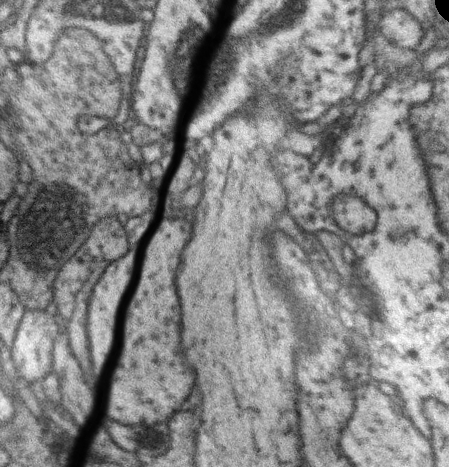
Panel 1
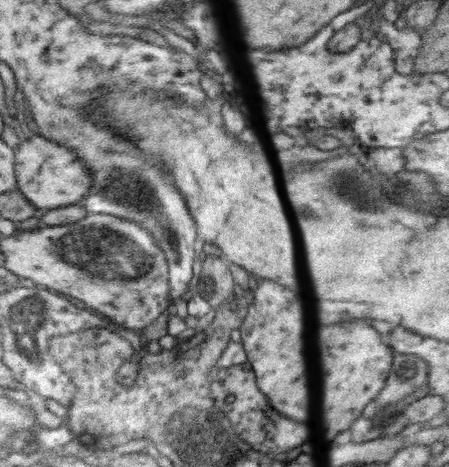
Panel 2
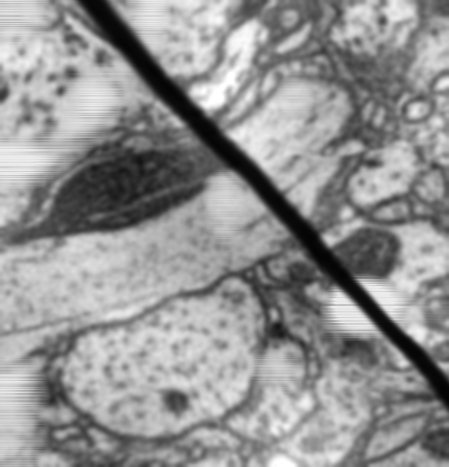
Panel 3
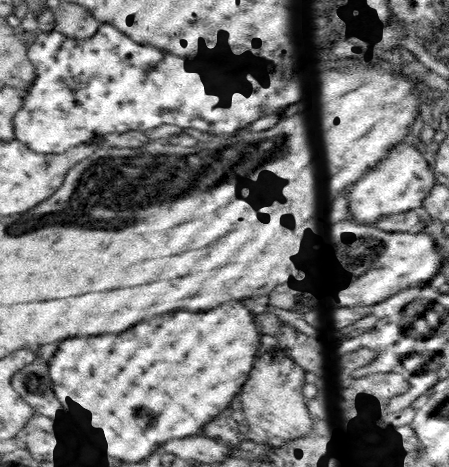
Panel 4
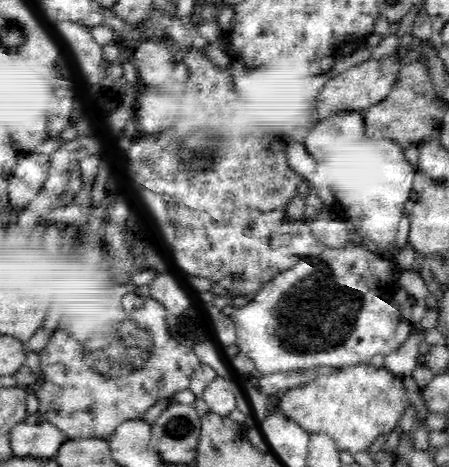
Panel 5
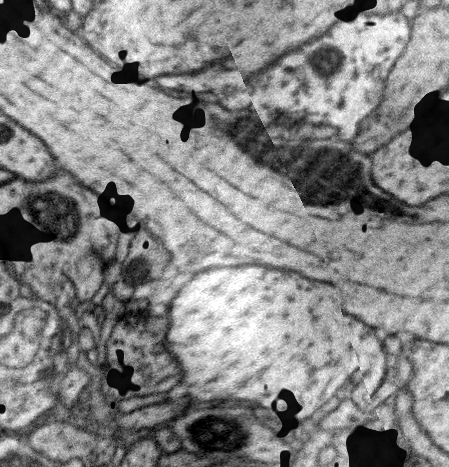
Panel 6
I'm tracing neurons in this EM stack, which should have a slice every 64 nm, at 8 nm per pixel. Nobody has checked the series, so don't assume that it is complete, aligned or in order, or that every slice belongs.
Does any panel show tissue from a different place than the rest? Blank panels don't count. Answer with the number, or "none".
5

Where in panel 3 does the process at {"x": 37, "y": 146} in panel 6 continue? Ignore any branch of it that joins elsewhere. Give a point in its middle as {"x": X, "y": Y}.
{"x": 389, "y": 168}

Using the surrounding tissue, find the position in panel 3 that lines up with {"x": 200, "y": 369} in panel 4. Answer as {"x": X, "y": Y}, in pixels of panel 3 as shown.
{"x": 217, "y": 349}

